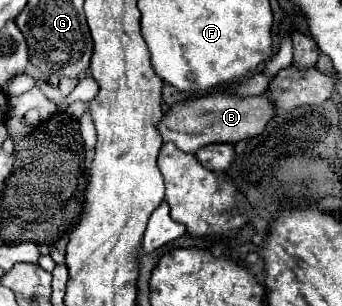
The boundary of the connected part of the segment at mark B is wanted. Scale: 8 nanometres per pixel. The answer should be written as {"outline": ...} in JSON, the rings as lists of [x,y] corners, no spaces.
{"outline":[[[213,93],[207,97],[197,97],[197,99],[173,105],[157,123],[157,131],[163,137],[163,143],[173,142],[182,151],[195,153],[205,145],[237,143],[241,139],[255,137],[265,129],[267,121],[273,115],[275,115],[275,109],[267,95],[243,99],[229,93]]]}

